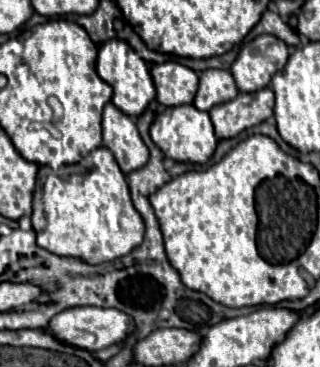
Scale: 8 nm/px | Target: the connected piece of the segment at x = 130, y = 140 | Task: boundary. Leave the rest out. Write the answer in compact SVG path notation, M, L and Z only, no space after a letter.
M112 102L104 106L102 116L102 144L112 150L124 174L142 168L148 162L148 148L142 142L132 116L118 110Z

